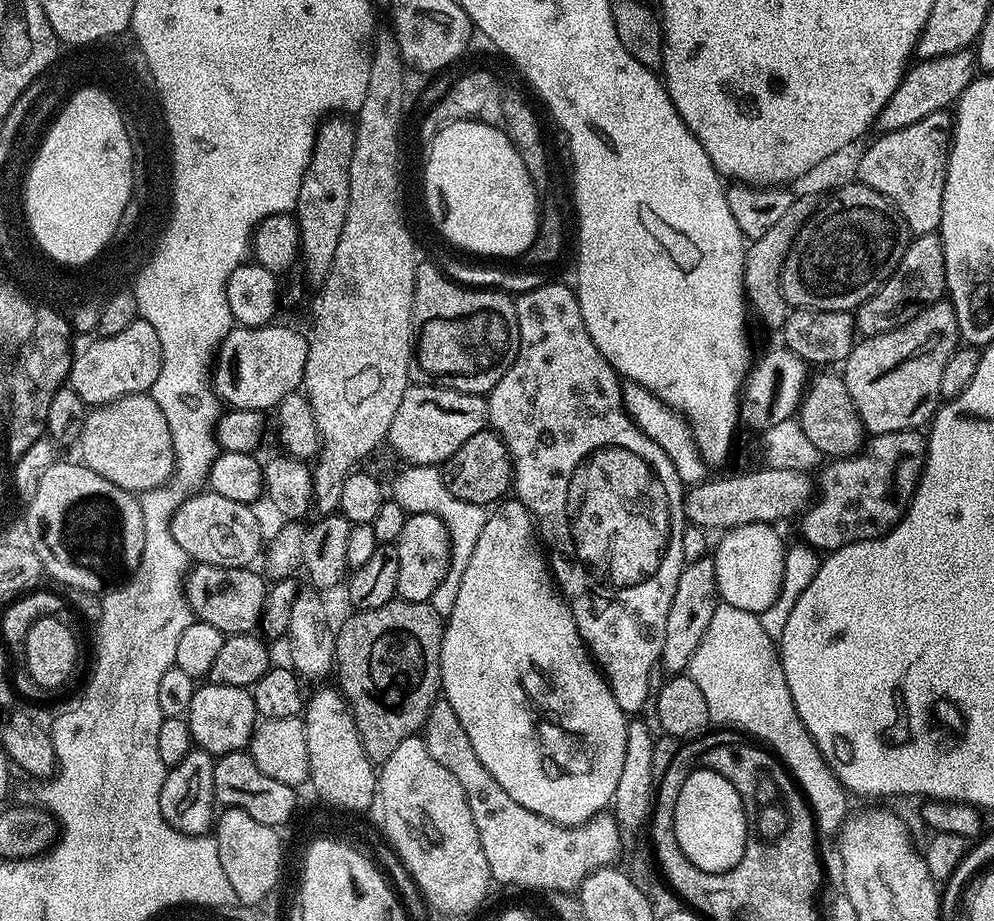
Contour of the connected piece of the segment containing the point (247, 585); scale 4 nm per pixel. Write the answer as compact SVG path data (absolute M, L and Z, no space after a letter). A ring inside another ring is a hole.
M196 564L187 573L184 585L184 595L192 607L196 620L214 626L225 634L248 634L252 628L261 623L264 615L264 603L268 597L269 585L260 581L251 567L227 568L213 564Z

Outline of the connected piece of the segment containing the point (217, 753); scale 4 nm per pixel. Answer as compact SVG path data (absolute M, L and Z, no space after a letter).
M204 682L196 689L186 719L193 745L206 749L213 758L219 758L228 752L247 749L251 745L252 733L256 731L258 723L258 713L248 688Z

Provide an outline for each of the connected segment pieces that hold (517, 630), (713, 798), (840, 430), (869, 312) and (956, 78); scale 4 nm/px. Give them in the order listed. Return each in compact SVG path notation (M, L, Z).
M501 499L485 515L482 534L462 574L462 586L458 586L454 610L446 617L440 687L443 699L454 706L474 754L514 802L550 822L571 825L585 824L613 803L630 720L614 702L603 671L578 634L572 610L542 551L532 512L521 500Z
M698 766L686 778L682 790L678 790L678 802L674 806L674 832L681 853L700 870L726 872L738 866L742 858L748 823L738 790L709 768Z
M820 370L811 377L800 402L798 419L806 438L818 446L821 457L839 458L841 456L853 456L859 452L866 443L864 424L860 421L858 410L846 390L846 382L843 375L832 370Z
M936 232L916 236L902 254L902 262L890 278L866 302L855 309L856 330L861 337L881 336L898 325L910 322L924 308L936 304L946 296L946 258L942 242Z
M963 48L954 54L942 54L929 60L917 59L900 79L898 90L890 94L890 98L876 115L875 127L880 127L881 133L902 130L902 126L914 126L914 122L922 122L926 114L951 109L962 93L972 85L977 72L976 53L972 48Z

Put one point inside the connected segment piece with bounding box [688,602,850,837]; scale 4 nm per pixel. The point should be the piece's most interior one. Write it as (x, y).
(737, 666)

